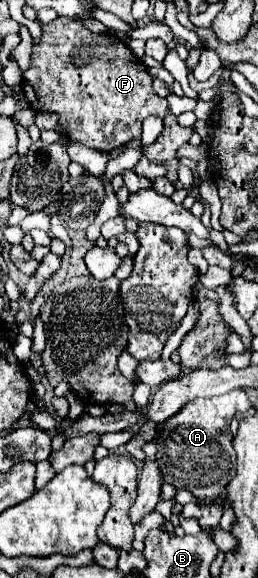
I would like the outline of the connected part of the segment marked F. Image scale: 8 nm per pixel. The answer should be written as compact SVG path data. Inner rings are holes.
M62 16L50 24L40 24L42 38L34 44L30 56L30 68L22 72L22 90L28 106L34 112L54 112L64 128L68 140L80 142L88 148L112 152L130 140L142 138L142 122L148 116L164 118L168 110L166 98L160 98L152 88L152 76L142 60L138 60L130 48L114 34L94 34L76 20L64 20Z

